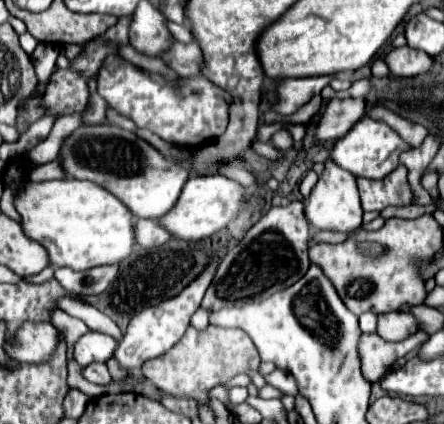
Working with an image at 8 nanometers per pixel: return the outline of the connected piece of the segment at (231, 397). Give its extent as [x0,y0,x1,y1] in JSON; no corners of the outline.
[228,387,248,405]

